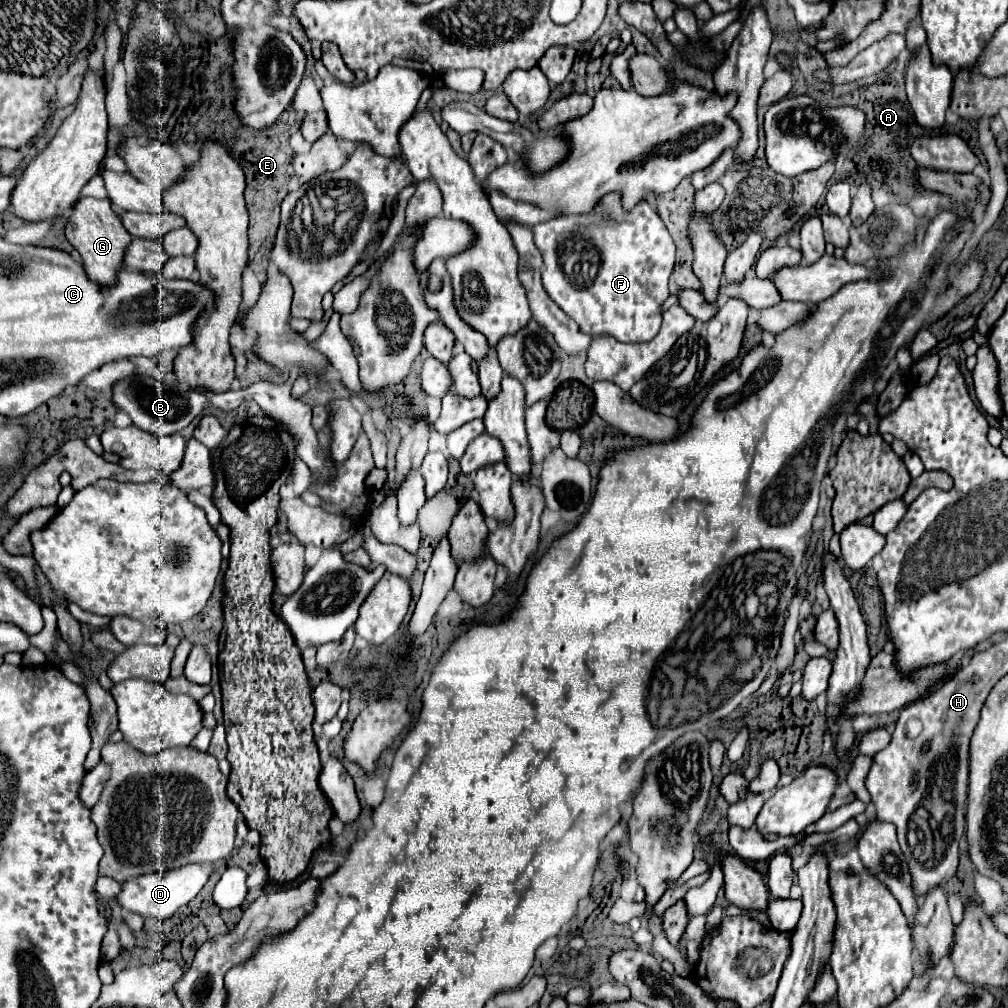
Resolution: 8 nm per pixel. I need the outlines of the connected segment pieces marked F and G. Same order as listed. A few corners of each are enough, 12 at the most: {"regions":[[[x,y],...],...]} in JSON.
{"regions":[[[654,207],[532,227],[588,335],[650,341],[674,243]],[[80,197],[66,239],[112,285],[130,233],[108,199]]]}

